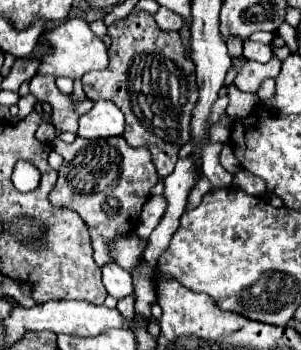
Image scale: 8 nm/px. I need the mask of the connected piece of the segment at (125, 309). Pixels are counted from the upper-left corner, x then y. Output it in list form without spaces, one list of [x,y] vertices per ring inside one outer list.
[[[125,296],[125,298],[121,298],[119,304],[117,304],[117,310],[119,310],[119,314],[121,314],[125,320],[131,320],[131,316],[135,316],[133,296]]]

